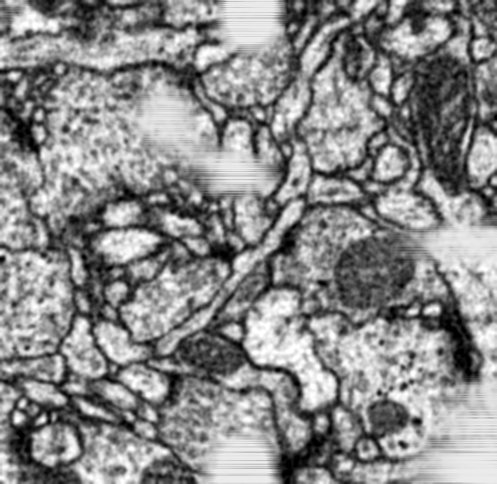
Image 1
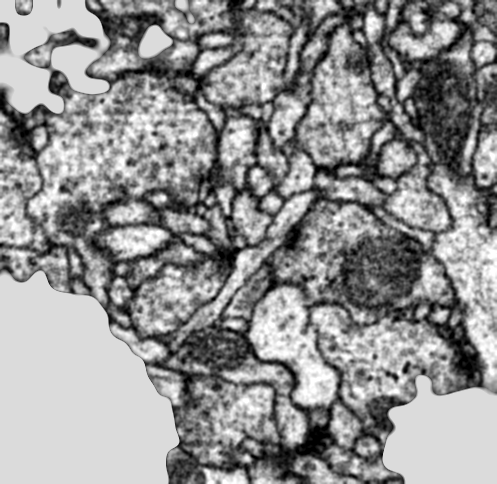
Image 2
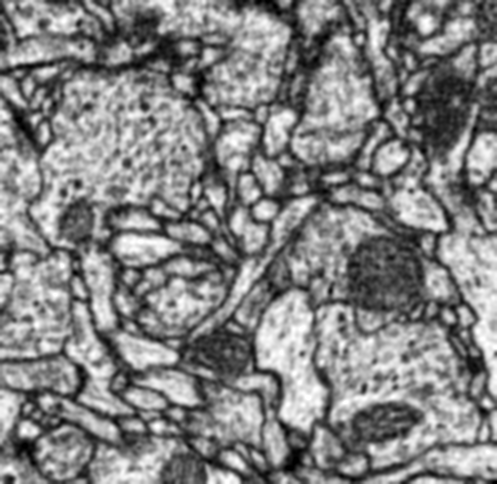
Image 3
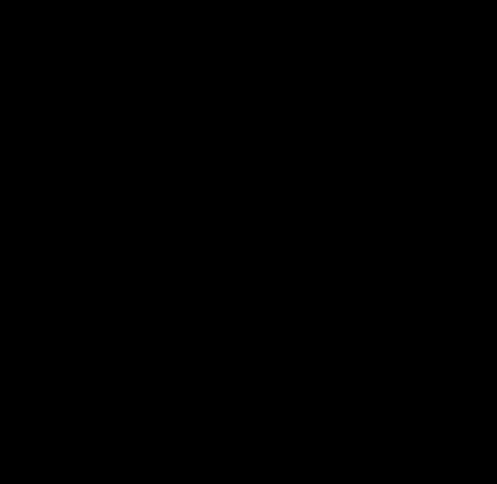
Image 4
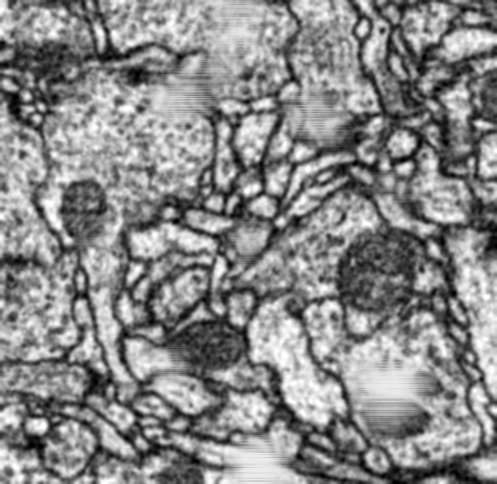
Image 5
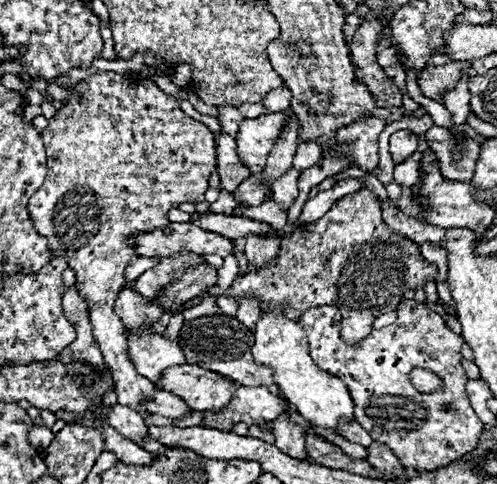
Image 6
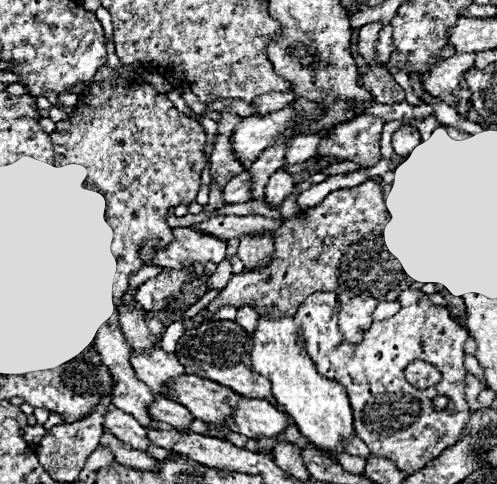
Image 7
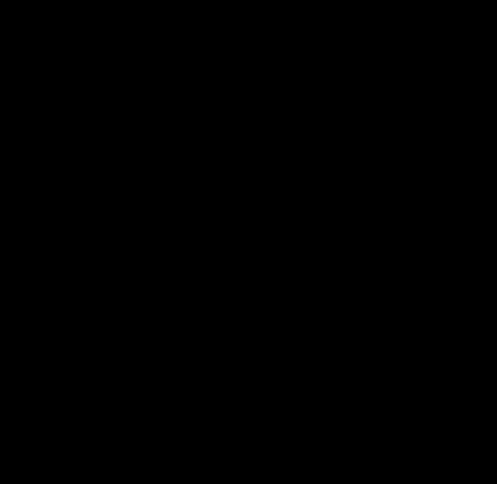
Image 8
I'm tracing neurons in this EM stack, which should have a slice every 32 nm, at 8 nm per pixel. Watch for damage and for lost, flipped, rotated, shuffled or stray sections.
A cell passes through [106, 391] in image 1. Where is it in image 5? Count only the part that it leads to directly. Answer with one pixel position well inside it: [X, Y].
[150, 405]

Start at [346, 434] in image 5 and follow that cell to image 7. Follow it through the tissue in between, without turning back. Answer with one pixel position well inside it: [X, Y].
[356, 447]

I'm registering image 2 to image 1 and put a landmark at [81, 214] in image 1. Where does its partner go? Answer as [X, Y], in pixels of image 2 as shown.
[78, 214]

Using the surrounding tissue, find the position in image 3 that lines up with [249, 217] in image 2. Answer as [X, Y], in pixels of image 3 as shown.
[245, 223]

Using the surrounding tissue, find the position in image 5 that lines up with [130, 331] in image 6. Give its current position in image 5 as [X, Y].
[129, 338]

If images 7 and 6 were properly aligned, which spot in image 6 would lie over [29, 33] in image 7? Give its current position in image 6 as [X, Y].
[23, 18]

